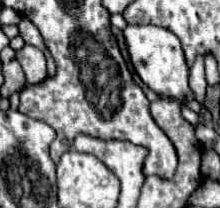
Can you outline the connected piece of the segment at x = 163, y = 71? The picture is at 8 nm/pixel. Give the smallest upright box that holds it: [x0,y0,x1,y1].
[124,26,192,98]

